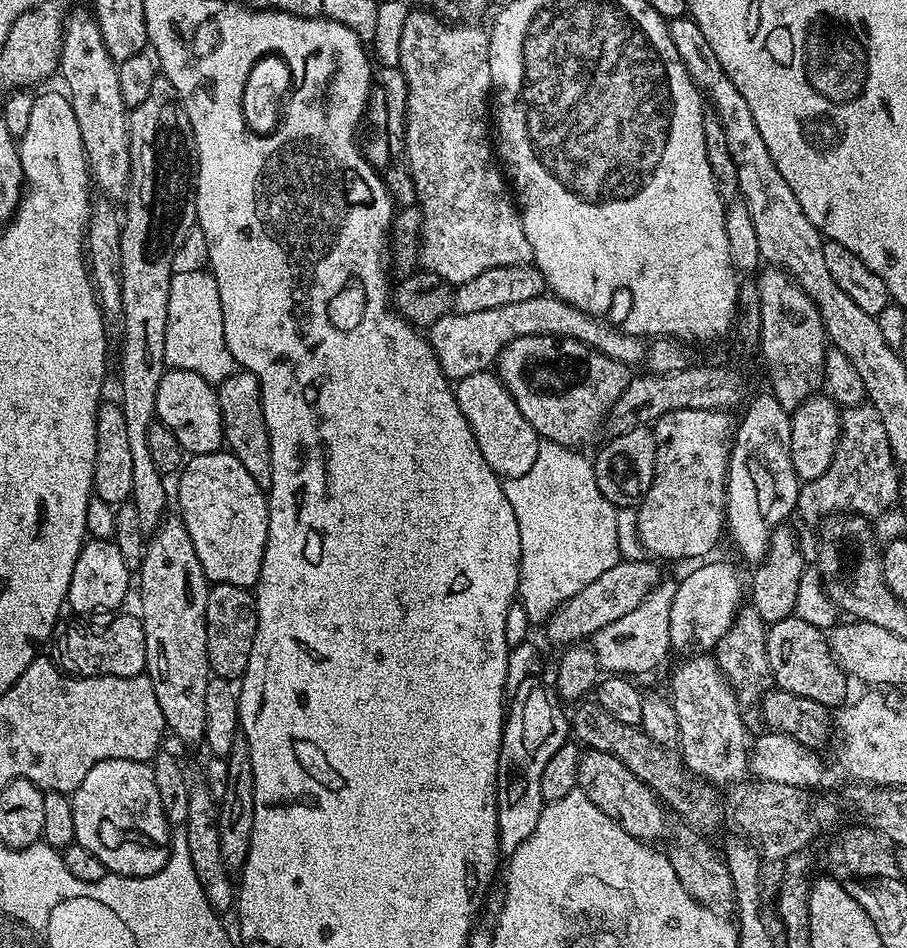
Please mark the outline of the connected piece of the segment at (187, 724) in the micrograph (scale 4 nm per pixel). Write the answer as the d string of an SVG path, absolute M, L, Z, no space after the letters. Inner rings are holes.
M165 515L164 519L156 525L150 539L147 541L144 557L138 569L138 575L140 575L140 609L138 609L138 612L144 621L144 633L146 634L146 674L154 686L154 698L158 698L158 706L162 706L162 714L164 715L167 731L171 735L173 732L184 744L197 743L199 745L203 741L204 731L206 730L206 686L210 679L208 655L206 654L206 598L208 597L210 581L207 574L202 570L202 562L198 562L198 554L194 550L194 542L190 542L190 534L186 534L186 526L179 515Z

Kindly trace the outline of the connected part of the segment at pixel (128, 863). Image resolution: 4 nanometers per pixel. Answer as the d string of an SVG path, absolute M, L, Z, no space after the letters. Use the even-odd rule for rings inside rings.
M142 760L98 762L98 766L94 766L90 774L82 778L82 786L78 786L78 790L71 793L70 799L74 810L75 843L86 846L86 850L90 850L90 854L94 854L94 858L98 858L98 862L102 862L109 873L117 876L135 876L138 870L142 870L143 875L153 876L166 866L170 847L167 835L157 838L156 856L152 856L152 831L162 824L162 817L151 763Z

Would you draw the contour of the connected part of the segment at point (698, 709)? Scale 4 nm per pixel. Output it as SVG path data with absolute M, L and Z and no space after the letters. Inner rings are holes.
M697 654L681 661L672 672L670 693L672 709L678 718L678 755L693 776L713 786L735 786L750 772L750 735L740 714L742 706L711 655Z

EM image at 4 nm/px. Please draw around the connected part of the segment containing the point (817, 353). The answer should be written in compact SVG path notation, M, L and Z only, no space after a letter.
M765 267L759 273L758 283L762 302L758 352L768 363L768 376L772 379L771 395L791 414L803 400L817 395L824 383L826 337L822 314L810 294L800 288L796 277L782 268Z

